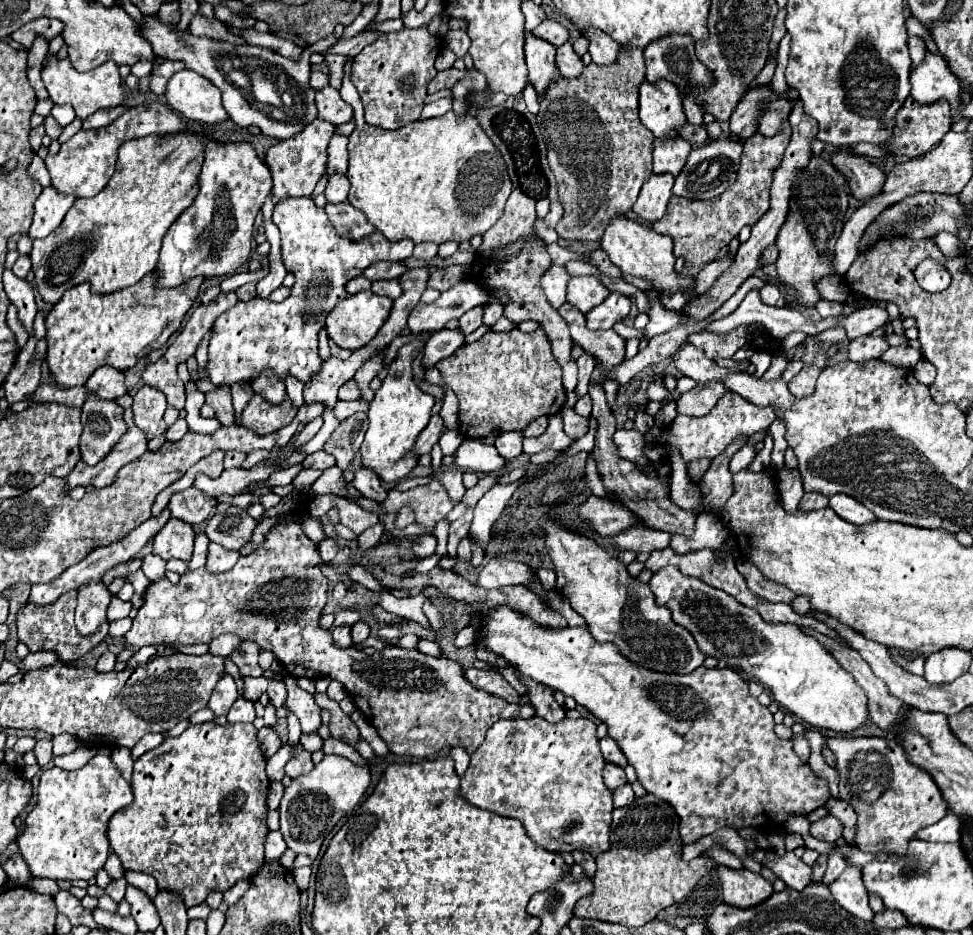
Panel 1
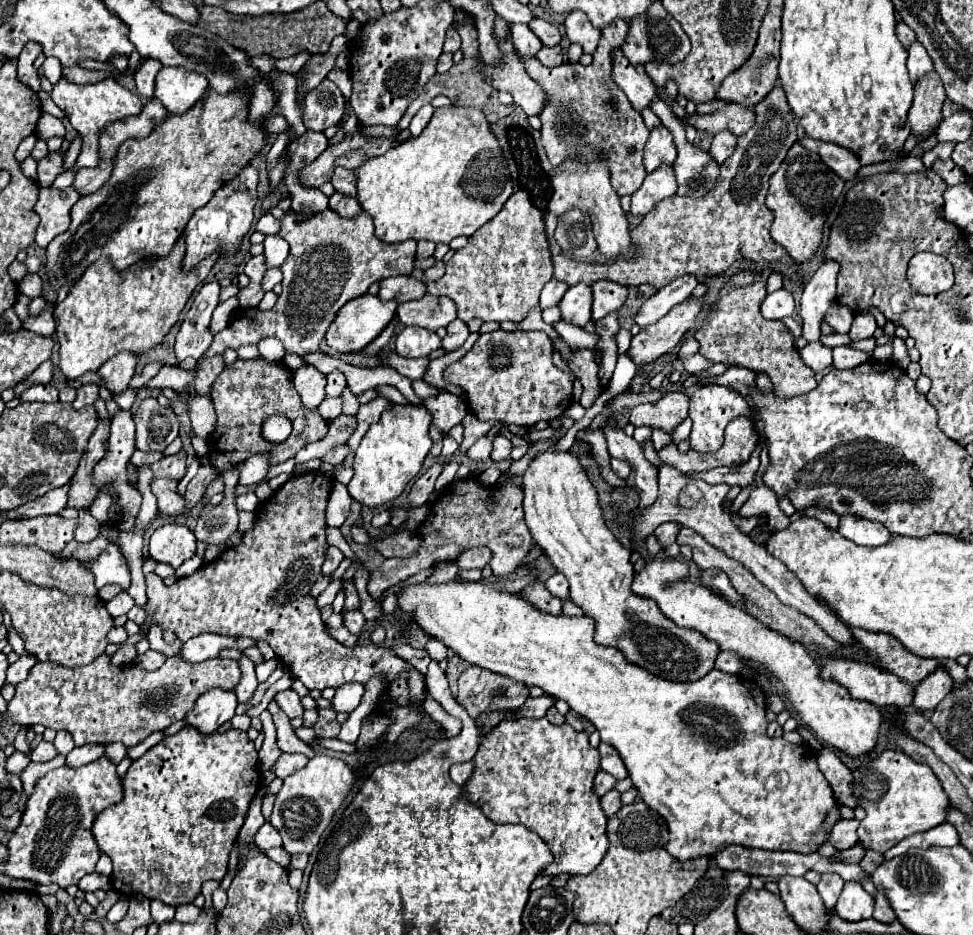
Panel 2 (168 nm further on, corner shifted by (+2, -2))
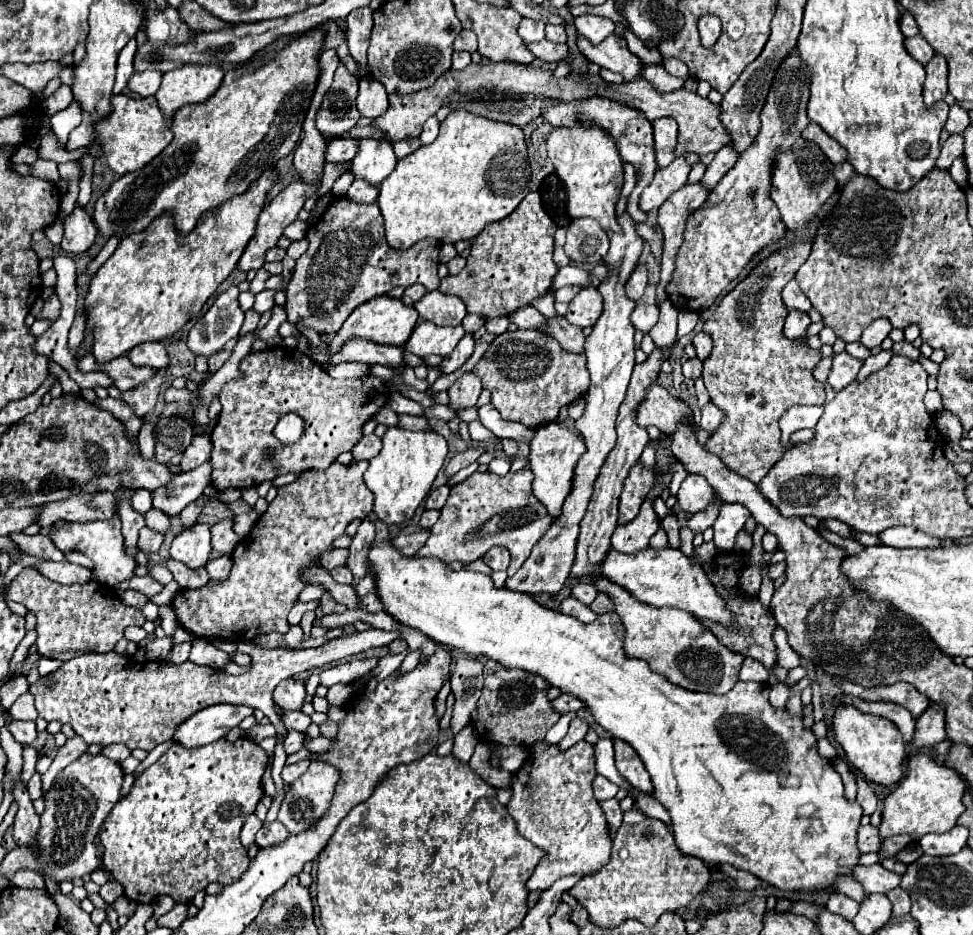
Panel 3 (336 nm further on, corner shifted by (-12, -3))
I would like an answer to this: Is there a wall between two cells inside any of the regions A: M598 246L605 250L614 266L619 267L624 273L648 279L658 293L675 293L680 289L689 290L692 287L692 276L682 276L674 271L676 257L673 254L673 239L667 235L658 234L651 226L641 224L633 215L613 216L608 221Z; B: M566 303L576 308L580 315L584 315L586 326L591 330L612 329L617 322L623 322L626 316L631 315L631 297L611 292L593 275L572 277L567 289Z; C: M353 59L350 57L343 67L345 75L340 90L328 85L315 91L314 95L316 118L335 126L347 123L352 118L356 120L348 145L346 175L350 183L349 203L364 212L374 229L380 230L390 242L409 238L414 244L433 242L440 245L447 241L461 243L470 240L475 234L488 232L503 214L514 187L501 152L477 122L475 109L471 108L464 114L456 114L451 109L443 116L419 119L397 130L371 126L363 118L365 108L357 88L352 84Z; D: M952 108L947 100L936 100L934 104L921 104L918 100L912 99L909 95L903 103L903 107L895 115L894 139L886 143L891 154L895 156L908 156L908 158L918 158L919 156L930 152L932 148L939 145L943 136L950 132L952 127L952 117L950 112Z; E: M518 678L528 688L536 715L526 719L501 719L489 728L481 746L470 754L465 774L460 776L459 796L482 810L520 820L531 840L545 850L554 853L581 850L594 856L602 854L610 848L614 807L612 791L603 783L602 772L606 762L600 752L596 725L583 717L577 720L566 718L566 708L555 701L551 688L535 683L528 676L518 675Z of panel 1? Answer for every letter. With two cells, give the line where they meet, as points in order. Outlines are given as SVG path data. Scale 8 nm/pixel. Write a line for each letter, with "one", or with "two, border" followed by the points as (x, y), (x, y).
A: one
B: two, border (610, 291), (598, 304), (583, 314)
C: two, border (339, 90), (338, 94), (350, 106), (354, 117)
D: one
E: two, border (536, 715), (550, 722), (565, 718)

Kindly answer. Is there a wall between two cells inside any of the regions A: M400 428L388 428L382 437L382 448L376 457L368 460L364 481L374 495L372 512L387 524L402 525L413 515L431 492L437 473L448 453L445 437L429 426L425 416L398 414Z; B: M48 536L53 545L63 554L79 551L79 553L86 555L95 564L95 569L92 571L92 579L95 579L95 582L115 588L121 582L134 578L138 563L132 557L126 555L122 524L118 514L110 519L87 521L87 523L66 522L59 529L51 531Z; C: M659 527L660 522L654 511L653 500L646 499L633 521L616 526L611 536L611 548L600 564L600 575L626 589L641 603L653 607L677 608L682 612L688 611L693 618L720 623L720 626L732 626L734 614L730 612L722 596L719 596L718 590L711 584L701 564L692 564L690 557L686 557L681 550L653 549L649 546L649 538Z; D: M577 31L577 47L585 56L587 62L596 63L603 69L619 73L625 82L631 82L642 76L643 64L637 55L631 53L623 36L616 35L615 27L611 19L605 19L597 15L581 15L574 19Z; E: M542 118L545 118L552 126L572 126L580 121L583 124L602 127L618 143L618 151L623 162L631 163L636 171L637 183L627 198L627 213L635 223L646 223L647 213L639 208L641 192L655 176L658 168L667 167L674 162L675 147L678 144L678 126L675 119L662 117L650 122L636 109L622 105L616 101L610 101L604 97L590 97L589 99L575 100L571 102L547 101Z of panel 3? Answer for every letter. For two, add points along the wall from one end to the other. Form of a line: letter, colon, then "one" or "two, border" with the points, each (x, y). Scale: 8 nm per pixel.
A: two, border (400, 428), (404, 427), (416, 431), (431, 430)
B: one
C: two, border (648, 546), (631, 553), (611, 548)
D: two, border (577, 32), (594, 43), (600, 42), (613, 32)
E: two, border (651, 122), (655, 161), (658, 167)

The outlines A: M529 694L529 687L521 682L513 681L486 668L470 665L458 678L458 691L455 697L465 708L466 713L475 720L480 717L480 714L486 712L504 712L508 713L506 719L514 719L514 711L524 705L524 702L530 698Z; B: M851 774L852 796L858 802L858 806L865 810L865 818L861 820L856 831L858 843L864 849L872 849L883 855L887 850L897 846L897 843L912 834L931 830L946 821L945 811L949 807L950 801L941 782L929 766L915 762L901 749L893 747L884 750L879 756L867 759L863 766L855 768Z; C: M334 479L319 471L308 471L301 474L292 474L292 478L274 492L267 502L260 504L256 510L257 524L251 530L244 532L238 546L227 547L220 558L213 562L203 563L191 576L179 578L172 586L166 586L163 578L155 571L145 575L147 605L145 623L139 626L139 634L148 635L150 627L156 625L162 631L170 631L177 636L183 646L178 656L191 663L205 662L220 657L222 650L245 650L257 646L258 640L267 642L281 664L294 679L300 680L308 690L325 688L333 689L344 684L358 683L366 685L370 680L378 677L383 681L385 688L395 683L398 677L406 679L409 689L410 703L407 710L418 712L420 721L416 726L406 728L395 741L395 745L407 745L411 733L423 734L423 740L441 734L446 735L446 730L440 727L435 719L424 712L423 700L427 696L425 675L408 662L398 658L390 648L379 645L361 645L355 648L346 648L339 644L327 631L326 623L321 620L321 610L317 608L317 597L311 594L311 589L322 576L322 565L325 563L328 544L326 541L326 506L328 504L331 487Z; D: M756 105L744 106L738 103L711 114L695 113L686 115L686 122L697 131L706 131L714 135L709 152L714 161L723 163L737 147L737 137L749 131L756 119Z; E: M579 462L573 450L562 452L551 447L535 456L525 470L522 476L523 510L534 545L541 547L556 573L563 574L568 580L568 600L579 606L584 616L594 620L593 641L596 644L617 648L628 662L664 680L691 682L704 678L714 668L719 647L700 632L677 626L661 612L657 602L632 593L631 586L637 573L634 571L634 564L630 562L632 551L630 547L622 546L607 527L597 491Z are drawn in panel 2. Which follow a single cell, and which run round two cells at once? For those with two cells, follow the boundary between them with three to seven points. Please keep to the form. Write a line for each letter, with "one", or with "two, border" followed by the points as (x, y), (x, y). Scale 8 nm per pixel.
A: one
B: one
C: two, border (256, 641), (252, 637), (245, 635), (234, 636), (204, 632), (192, 636), (183, 643)
D: two, border (713, 134), (721, 129), (728, 128), (737, 136)
E: one

